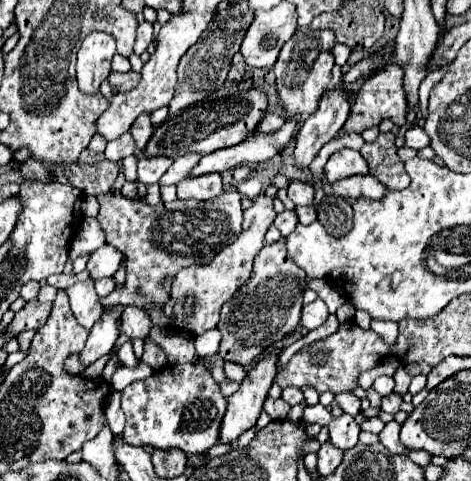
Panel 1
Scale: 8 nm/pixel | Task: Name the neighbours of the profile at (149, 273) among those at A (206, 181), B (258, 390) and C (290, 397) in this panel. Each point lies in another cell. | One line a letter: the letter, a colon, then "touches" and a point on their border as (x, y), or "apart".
A: touches (200, 199)
B: apart
C: apart

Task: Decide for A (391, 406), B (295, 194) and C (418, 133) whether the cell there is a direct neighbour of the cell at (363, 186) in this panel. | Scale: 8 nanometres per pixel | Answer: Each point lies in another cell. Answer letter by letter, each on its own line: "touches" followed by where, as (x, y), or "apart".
A: apart
B: apart
C: apart

